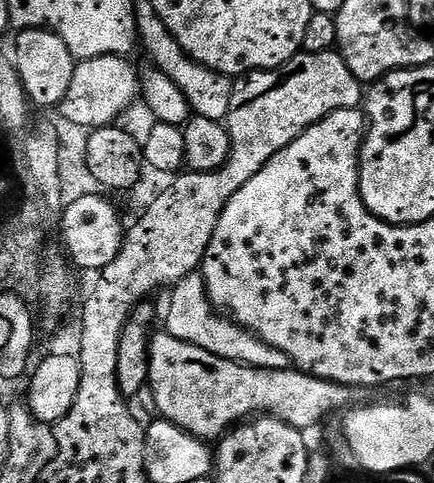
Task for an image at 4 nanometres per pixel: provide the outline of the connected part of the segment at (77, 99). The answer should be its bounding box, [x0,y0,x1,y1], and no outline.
[60,56,140,128]

